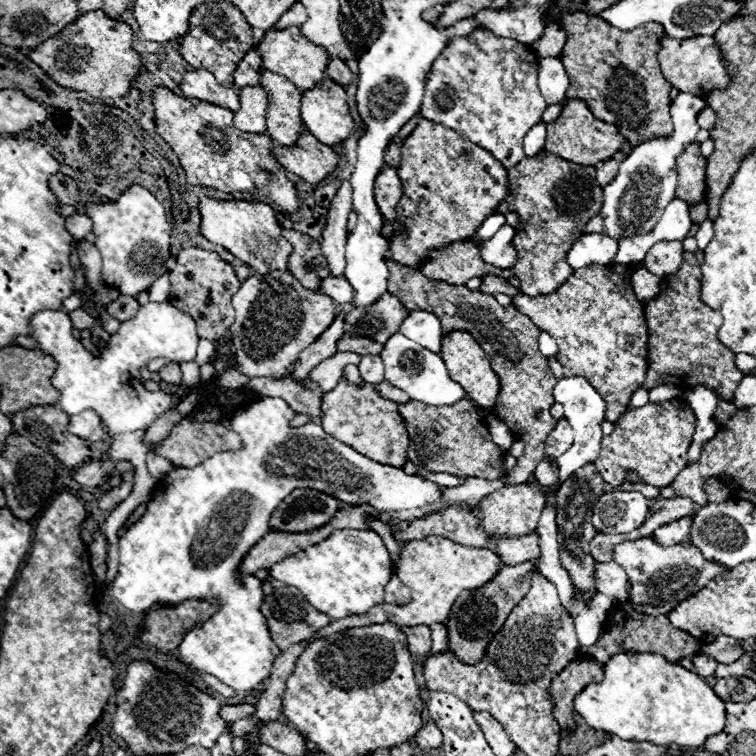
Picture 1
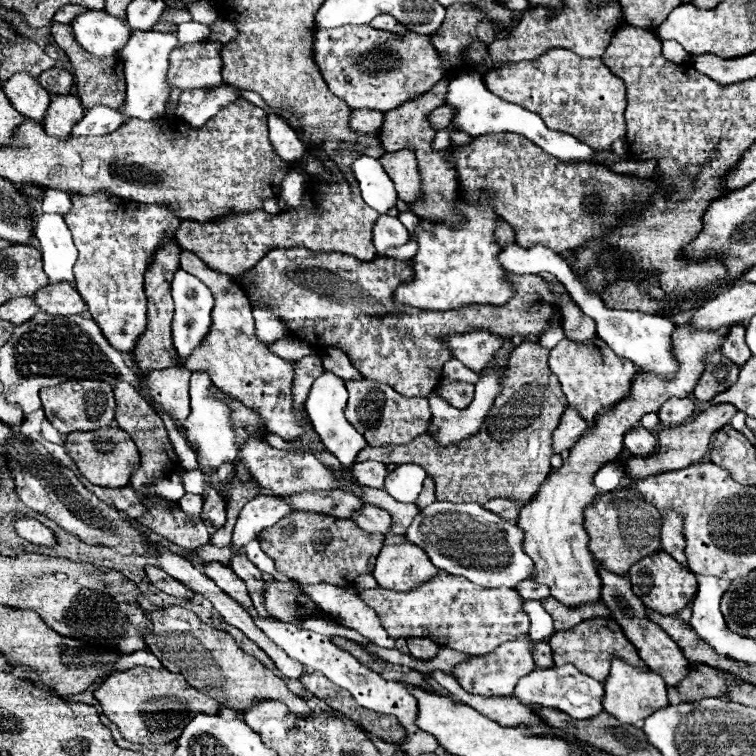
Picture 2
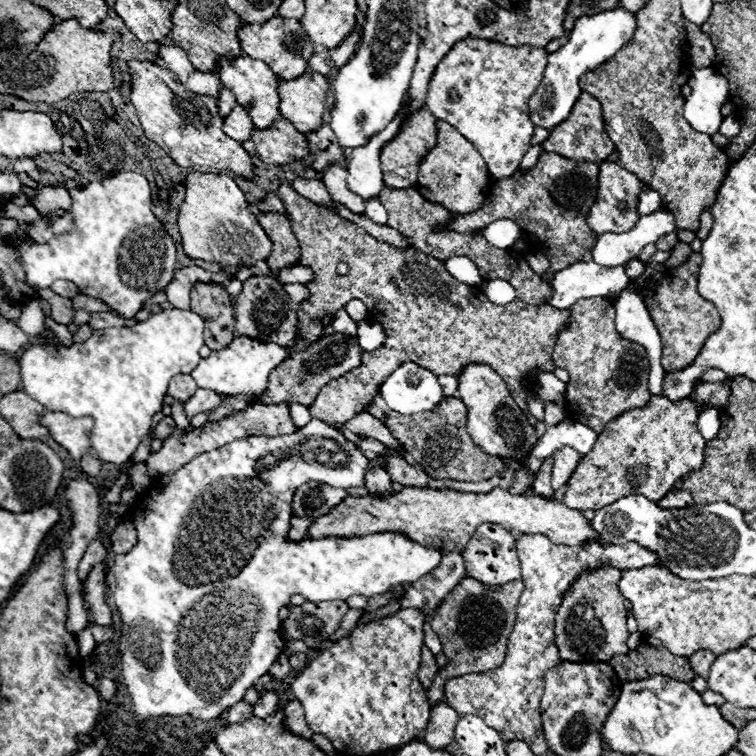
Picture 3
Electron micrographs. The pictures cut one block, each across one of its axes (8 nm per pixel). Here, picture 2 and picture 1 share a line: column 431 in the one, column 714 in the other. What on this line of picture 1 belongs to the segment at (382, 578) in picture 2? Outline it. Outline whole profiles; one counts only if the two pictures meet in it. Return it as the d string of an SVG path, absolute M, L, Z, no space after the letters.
M632 540L622 542L614 548L614 562L618 562L630 580L630 602L634 604L634 610L650 616L668 614L688 596L694 596L698 590L702 590L712 578L726 572L724 566L714 564L712 560L706 560L698 548L692 544L674 544L674 546L662 546L656 540Z

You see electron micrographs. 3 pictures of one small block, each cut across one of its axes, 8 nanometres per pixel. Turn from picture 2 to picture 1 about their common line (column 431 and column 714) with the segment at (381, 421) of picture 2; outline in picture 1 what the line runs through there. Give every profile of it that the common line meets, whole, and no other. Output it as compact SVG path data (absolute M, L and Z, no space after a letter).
M718 400L716 404L716 412L714 412L714 420L718 420L718 426L726 424L734 414L736 414L736 406L732 402L726 402L726 400Z

